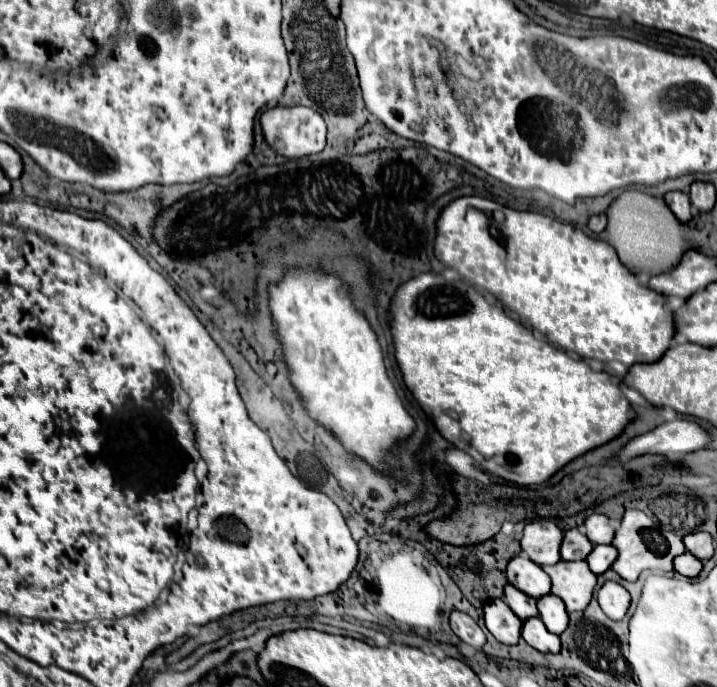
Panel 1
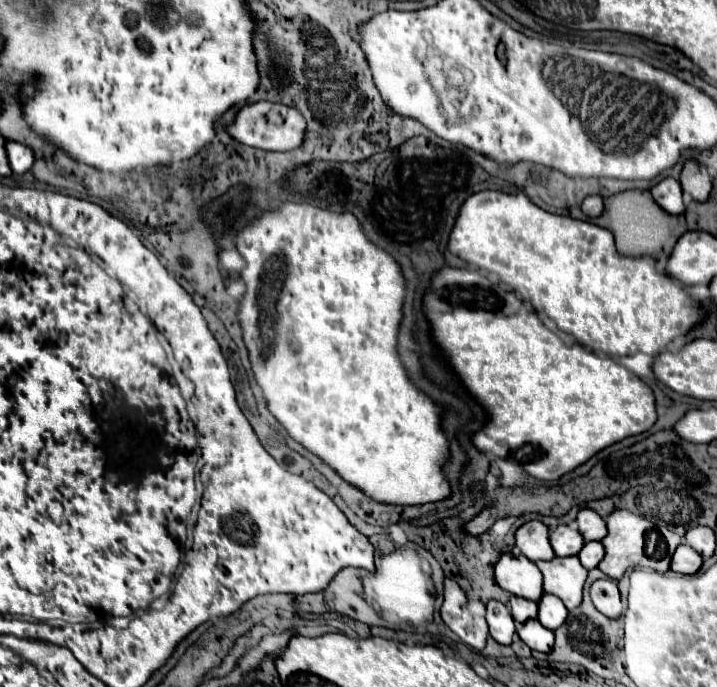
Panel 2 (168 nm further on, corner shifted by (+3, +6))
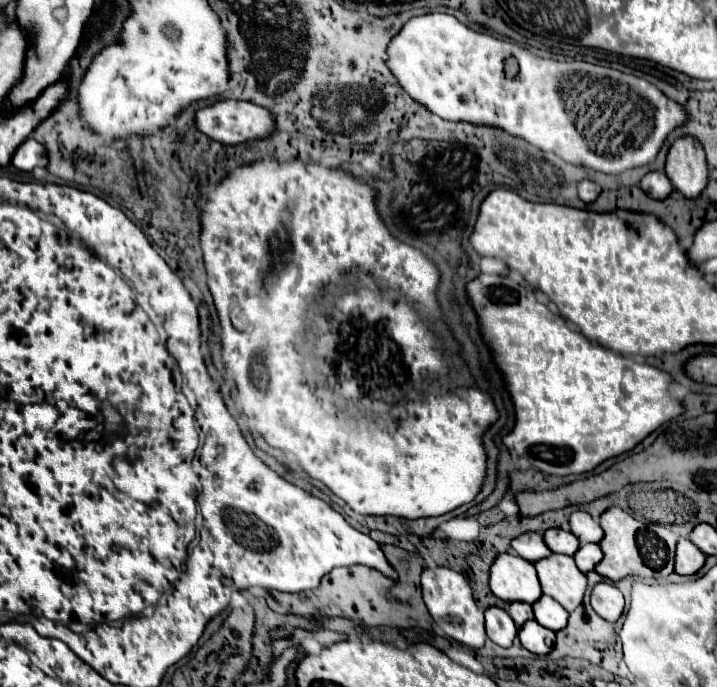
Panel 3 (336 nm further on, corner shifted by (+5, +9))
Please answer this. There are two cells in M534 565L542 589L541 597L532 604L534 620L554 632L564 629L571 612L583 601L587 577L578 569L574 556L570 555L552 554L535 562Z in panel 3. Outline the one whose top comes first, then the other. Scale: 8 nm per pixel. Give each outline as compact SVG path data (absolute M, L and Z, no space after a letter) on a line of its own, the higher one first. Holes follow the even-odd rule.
M552 554L534 563L542 594L556 599L571 614L583 601L587 577L575 564L574 556Z
M541 594L539 600L532 604L532 608L534 620L554 632L564 629L568 623L570 613L549 595Z

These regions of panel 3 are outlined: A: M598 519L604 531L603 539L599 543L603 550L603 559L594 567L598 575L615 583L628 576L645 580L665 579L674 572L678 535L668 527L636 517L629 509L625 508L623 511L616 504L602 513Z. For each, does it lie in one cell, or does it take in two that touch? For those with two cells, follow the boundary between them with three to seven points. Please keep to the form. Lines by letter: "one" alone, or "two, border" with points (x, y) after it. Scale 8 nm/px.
A: one

